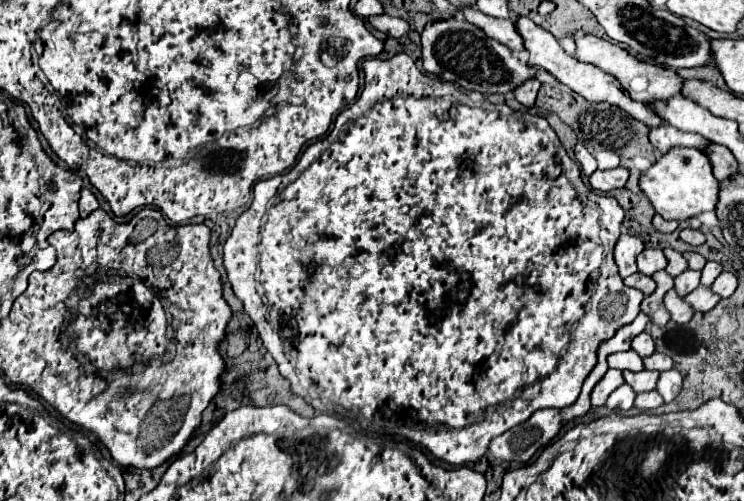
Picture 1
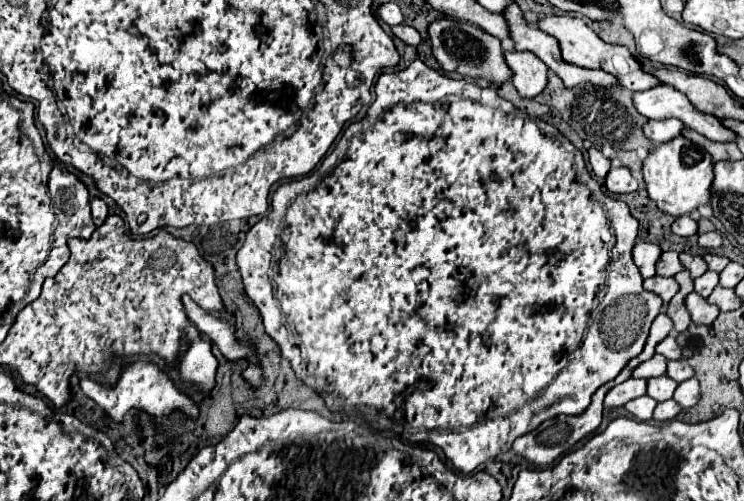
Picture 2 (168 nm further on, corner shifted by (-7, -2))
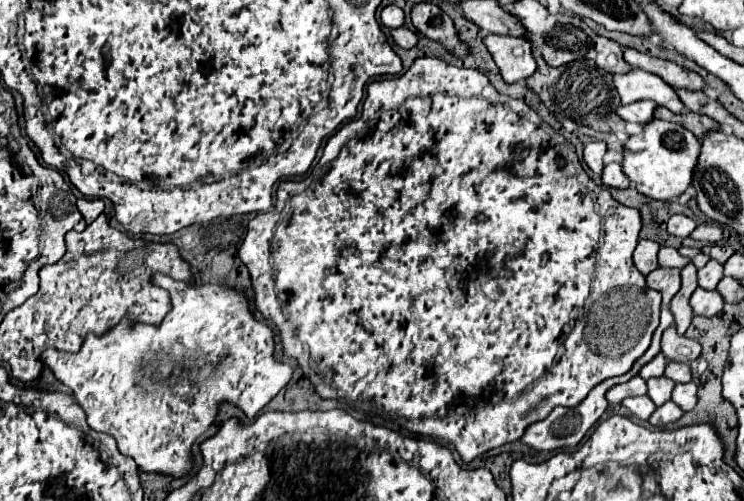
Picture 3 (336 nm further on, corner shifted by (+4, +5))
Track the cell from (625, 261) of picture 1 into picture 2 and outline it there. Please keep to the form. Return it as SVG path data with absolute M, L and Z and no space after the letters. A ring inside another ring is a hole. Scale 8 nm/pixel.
M637 242L633 248L633 262L643 278L655 276L655 262L661 256L661 248L651 242Z

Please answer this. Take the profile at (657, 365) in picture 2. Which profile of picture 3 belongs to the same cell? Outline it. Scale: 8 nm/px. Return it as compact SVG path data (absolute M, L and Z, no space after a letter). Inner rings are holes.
M658 353L648 365L644 365L642 367L642 371L640 371L640 377L644 377L644 379L652 379L652 377L662 377L664 375L664 369L666 369L666 365L668 365L668 361L666 361L666 357L662 355L662 353Z

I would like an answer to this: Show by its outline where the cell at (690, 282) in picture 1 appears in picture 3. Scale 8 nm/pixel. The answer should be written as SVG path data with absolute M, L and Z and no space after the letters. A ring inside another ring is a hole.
M714 259L708 261L708 265L698 271L698 283L704 289L716 289L716 285L720 283L720 277L724 277L724 265L720 265Z

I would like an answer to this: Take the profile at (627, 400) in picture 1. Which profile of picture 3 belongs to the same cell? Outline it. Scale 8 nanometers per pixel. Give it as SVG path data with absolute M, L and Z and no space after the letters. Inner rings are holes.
M648 395L628 397L622 405L628 407L628 409L630 409L638 419L642 419L642 421L648 421L648 417L656 411L656 405L654 405L654 401L652 401Z

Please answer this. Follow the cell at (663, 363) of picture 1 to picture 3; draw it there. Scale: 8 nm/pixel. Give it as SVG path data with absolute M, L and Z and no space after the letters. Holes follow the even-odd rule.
M670 361L668 367L666 367L666 377L670 377L676 383L688 383L688 381L692 381L690 365L686 365L686 363L672 363Z

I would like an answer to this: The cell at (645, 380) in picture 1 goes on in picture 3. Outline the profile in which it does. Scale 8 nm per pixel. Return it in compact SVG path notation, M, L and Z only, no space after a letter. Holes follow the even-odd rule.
M654 377L648 381L648 397L656 403L656 405L664 405L664 401L672 399L672 389L676 387L676 383L668 377Z

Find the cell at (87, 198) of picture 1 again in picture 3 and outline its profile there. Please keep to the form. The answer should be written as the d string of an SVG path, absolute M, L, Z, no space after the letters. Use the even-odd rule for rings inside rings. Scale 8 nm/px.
M78 199L78 211L82 213L84 221L90 225L104 211L104 203L100 199Z

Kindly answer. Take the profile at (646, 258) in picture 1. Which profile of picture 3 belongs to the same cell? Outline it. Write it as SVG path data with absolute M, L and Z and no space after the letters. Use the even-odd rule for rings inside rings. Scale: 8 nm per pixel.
M662 247L658 253L658 261L660 261L660 267L678 267L678 269L690 263L690 259L682 257L674 247Z

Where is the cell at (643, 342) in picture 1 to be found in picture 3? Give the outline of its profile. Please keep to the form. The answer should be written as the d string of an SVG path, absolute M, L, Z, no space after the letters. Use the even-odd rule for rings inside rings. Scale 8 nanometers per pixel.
M668 327L662 335L662 353L670 359L670 361L684 361L684 363L692 363L694 359L700 357L700 343L696 339L688 339L684 335L676 333L676 327Z

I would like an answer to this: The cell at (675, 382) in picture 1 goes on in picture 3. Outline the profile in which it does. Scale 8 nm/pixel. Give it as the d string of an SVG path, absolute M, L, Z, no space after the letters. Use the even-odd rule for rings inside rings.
M680 383L674 387L672 401L682 409L682 411L692 411L696 407L698 395L696 395L696 383Z

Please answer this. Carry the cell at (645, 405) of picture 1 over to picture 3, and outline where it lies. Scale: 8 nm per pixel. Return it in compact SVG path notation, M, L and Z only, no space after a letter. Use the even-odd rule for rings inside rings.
M668 401L666 405L662 405L662 407L658 407L654 411L654 415L650 417L650 425L654 425L654 427L670 425L670 423L678 421L682 415L684 415L684 411L674 401Z

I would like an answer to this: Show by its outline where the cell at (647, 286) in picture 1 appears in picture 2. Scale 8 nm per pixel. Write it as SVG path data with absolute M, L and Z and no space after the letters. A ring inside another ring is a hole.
M659 275L651 276L651 278L647 278L647 280L643 282L643 288L659 294L665 304L667 304L667 302L673 298L673 294L679 290L677 286L679 286L679 284L673 280L673 277L667 278Z

